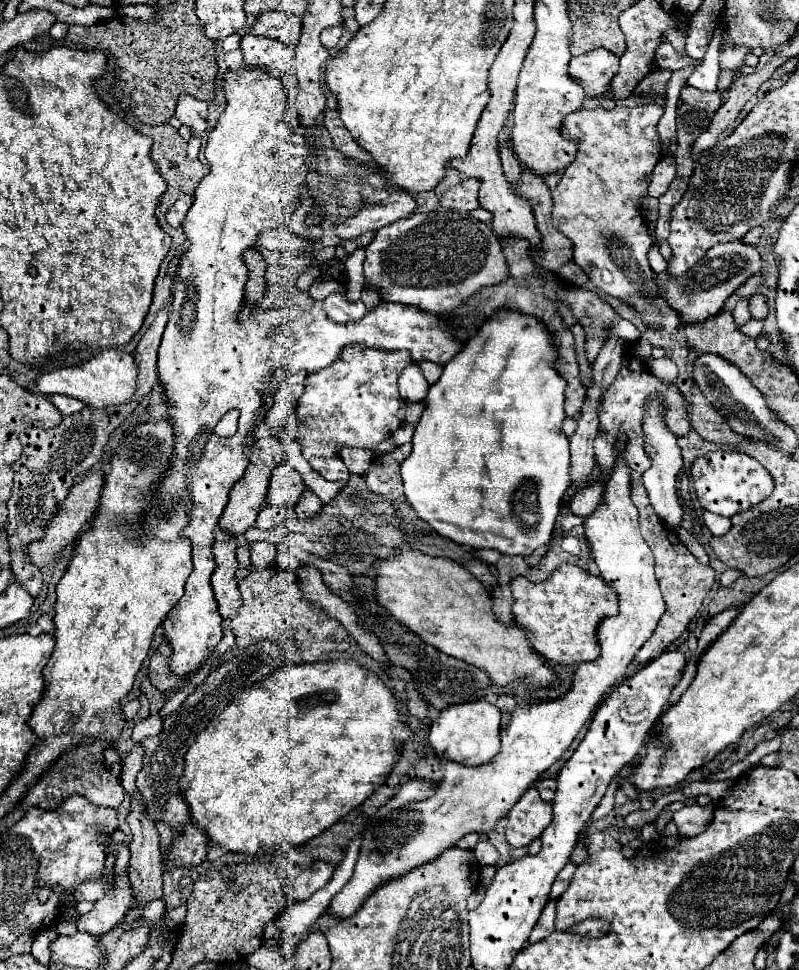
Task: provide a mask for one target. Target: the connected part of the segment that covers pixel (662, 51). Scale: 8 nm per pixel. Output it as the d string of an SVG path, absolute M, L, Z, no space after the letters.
M663 42L658 47L656 54L656 62L660 69L677 71L689 65L700 65L701 61L695 61L686 52L678 52L669 42Z

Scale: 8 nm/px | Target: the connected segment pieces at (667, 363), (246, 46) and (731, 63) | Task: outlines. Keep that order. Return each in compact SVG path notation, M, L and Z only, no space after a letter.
M669 358L650 359L647 368L661 381L677 383L677 365Z
M243 35L241 51L243 51L245 63L265 65L265 67L271 67L293 55L293 51L285 43L269 37L255 37L255 35Z
M729 45L725 51L719 55L719 64L721 69L739 69L744 63L744 59L751 49L745 46Z

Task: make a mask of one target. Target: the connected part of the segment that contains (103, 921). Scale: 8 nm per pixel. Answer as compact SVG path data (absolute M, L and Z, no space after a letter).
M119 843L113 847L115 855L115 887L95 903L93 911L79 917L79 929L87 931L95 937L105 935L109 929L113 929L133 907L133 889L129 879L129 845Z

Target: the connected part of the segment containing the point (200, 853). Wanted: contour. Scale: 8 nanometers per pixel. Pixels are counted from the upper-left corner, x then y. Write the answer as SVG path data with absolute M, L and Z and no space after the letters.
M191 821L185 827L185 835L179 835L175 839L171 853L165 857L165 863L167 867L199 865L207 857L207 845L209 845L209 839L205 831L195 821Z

